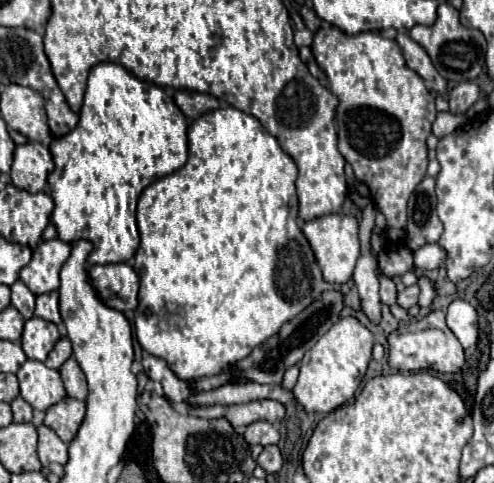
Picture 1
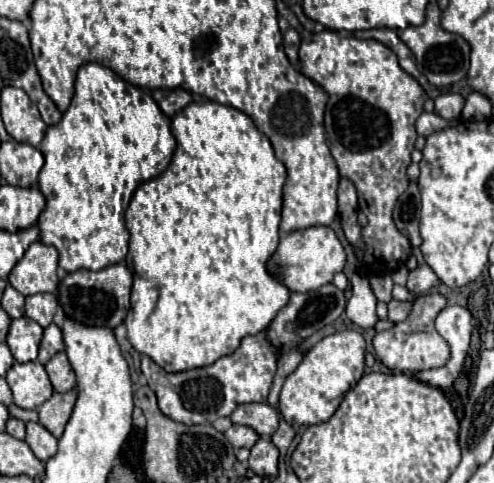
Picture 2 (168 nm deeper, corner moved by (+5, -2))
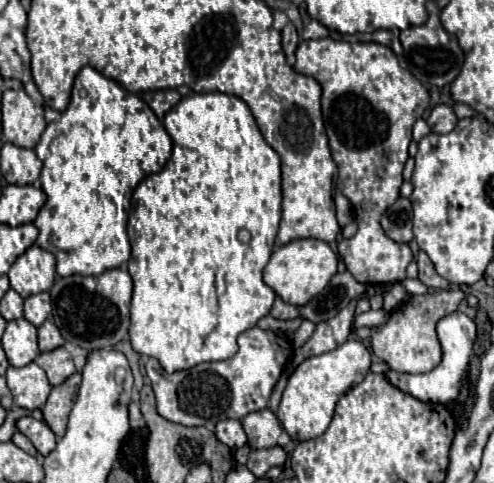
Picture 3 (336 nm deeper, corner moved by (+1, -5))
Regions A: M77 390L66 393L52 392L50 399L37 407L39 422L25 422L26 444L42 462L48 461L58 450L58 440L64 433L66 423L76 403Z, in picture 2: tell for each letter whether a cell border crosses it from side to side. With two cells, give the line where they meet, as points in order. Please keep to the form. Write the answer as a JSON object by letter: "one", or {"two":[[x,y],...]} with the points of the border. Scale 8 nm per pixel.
{"A":{"two":[[39,421],[48,431],[56,440]]}}

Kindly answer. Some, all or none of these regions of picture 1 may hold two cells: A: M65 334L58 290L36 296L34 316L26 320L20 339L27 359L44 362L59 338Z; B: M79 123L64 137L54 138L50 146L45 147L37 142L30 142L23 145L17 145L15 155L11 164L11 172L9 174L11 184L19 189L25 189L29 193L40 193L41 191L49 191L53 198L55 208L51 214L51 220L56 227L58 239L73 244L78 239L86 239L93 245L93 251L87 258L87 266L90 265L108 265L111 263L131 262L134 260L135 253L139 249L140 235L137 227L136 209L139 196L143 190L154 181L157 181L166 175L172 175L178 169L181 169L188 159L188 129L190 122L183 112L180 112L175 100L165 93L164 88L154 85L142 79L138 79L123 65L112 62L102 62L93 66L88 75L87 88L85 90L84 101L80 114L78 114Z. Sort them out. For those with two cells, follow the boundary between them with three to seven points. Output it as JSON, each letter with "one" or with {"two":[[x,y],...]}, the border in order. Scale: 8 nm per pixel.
{"A":{"two":[[34,316],[49,320],[63,334]]},"B":{"two":[[48,147],[54,167],[46,178],[47,190]]}}

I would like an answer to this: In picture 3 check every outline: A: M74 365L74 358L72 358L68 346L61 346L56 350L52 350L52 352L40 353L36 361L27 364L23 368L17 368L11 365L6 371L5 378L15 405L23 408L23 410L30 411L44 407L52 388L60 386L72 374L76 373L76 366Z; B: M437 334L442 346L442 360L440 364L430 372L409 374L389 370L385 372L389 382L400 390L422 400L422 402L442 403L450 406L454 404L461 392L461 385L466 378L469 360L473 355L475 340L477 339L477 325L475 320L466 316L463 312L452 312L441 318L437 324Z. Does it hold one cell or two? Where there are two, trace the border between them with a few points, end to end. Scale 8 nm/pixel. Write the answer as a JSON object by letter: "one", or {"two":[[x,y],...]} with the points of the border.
{"A":{"two":[[36,361],[45,373],[47,380],[53,386]]},"B":"one"}

